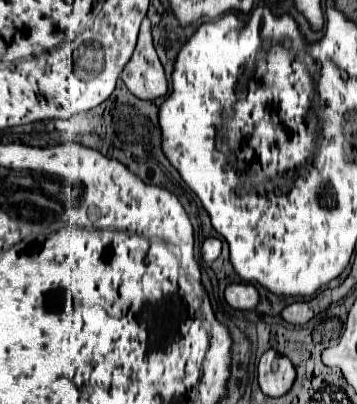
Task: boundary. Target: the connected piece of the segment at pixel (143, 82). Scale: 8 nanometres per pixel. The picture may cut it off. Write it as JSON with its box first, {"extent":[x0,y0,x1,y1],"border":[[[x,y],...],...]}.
{"extent":[122,16,168,100],"border":[[[148,16],[142,20],[136,50],[122,70],[122,82],[136,98],[142,100],[154,100],[168,92],[164,68],[152,44],[152,26]]]}

